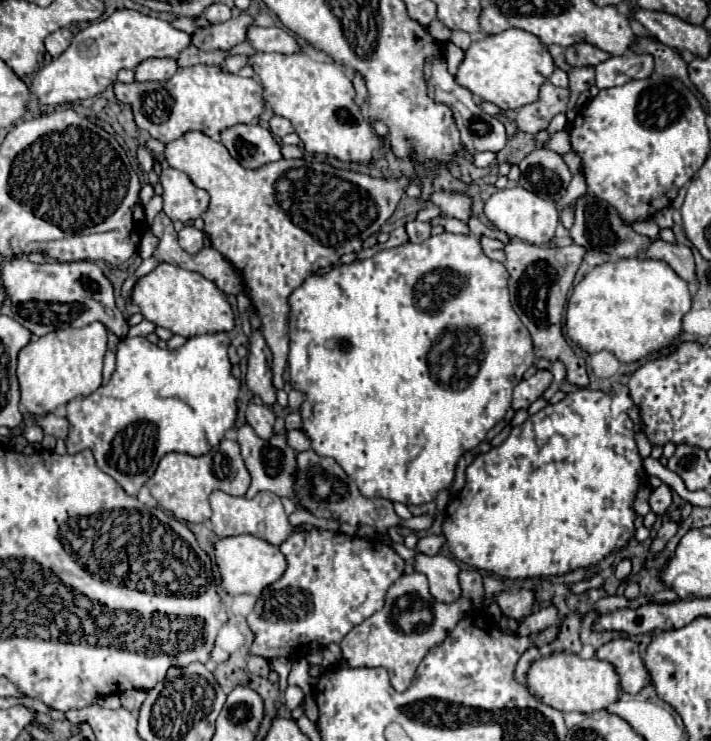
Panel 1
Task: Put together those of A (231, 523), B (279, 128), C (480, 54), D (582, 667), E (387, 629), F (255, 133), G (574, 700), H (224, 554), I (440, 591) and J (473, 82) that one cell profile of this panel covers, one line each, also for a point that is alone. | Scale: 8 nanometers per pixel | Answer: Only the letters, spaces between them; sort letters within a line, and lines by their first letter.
A
B
C J
D G
E
F
H
I

